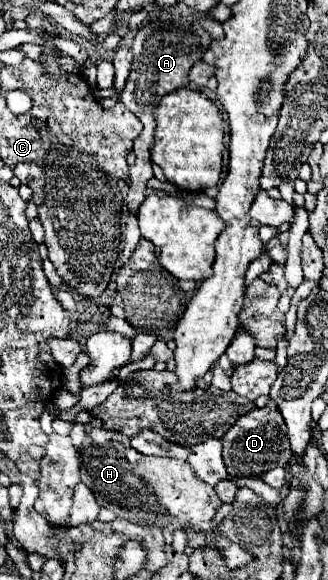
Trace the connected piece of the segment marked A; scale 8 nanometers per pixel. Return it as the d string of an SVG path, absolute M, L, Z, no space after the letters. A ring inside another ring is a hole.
M173 21L173 25L163 25L163 23L147 23L143 27L137 29L135 41L133 41L133 67L129 73L129 79L125 83L125 89L121 91L121 101L123 105L133 111L141 123L143 123L143 131L141 135L135 139L133 151L137 155L137 161L133 167L129 167L129 179L131 179L131 187L127 193L127 207L133 215L137 215L139 205L145 199L145 189L147 189L147 181L153 177L153 169L151 169L151 155L149 149L153 145L153 129L155 129L155 121L153 121L153 109L157 107L157 103L161 101L163 95L179 89L179 87L187 87L189 79L189 69L193 67L193 63L201 61L203 51L211 45L211 37L205 29L191 25L189 21Z

